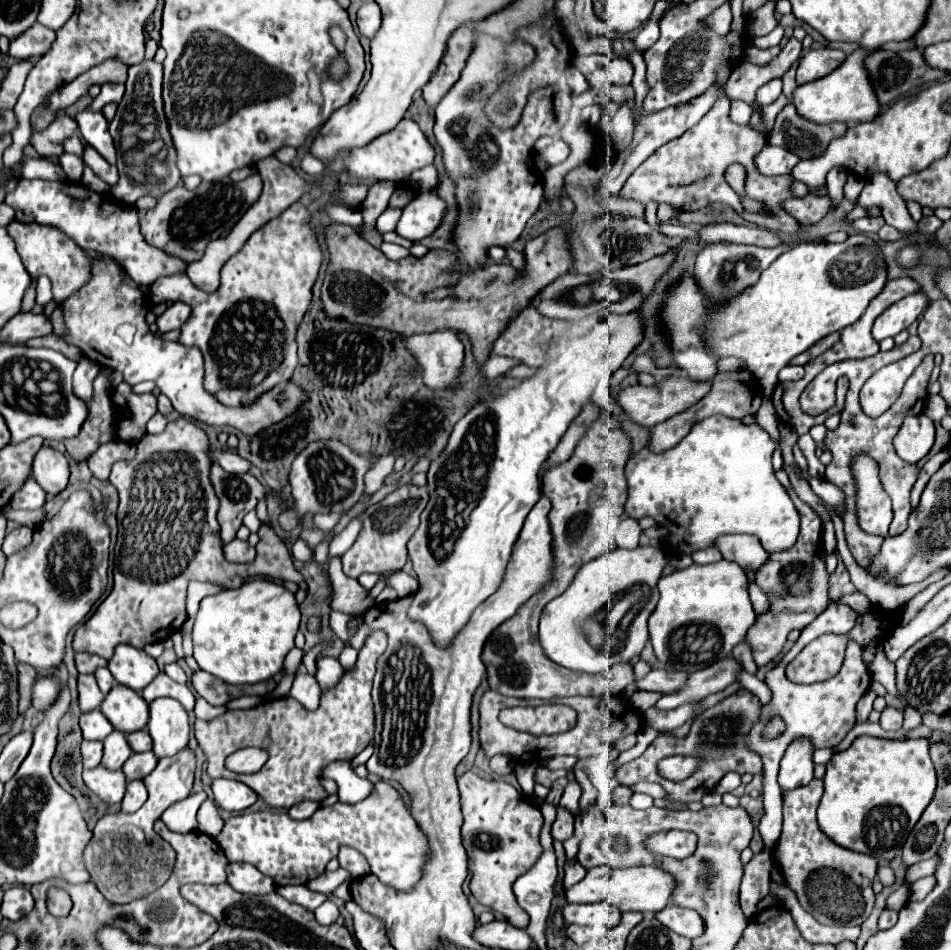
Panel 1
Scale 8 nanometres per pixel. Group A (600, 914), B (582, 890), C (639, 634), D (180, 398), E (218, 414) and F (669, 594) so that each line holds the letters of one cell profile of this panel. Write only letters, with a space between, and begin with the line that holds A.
A
B
C
D E
F

